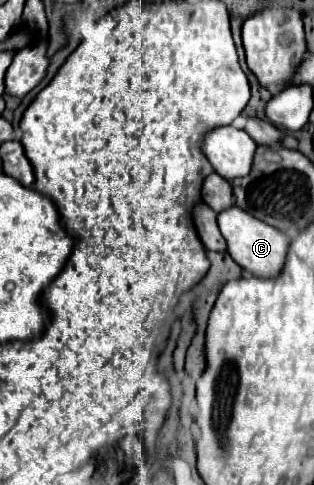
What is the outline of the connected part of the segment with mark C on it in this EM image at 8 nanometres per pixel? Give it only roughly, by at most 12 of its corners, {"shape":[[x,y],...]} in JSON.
{"shape":[[240,206],[218,212],[228,254],[272,278],[290,238]]}

